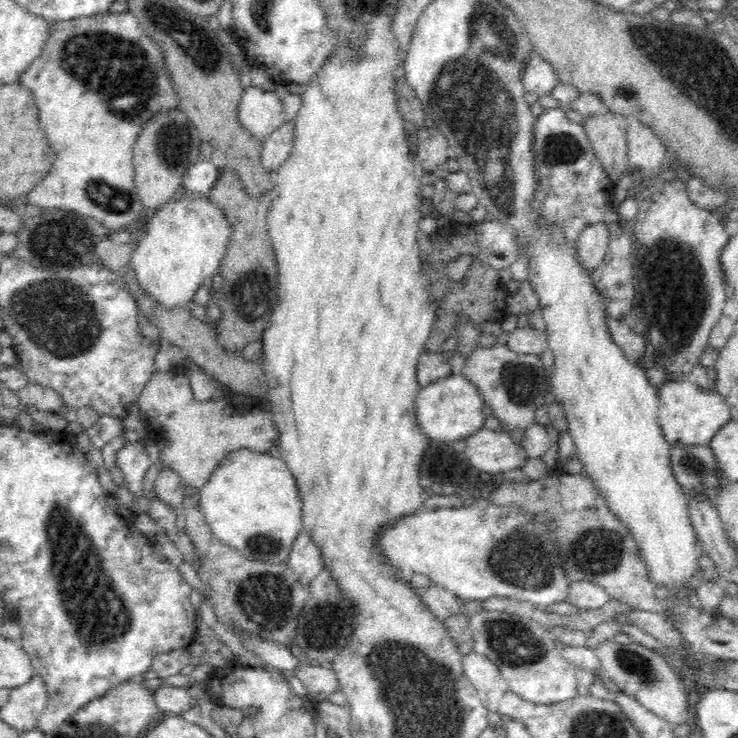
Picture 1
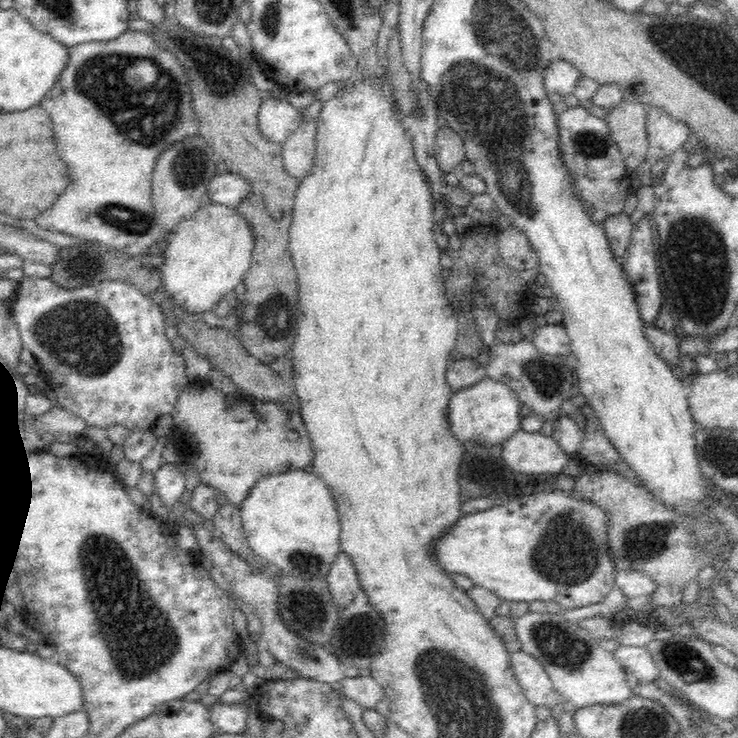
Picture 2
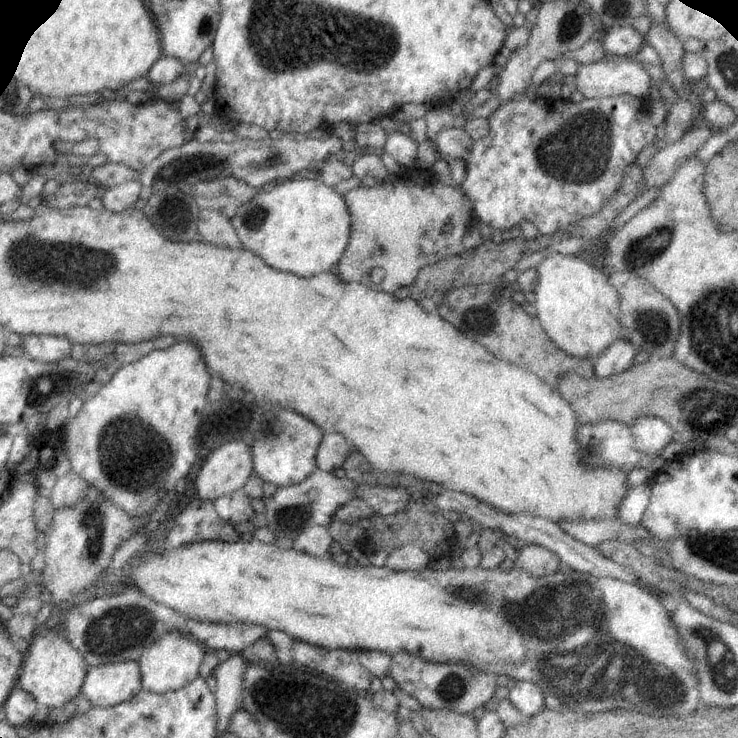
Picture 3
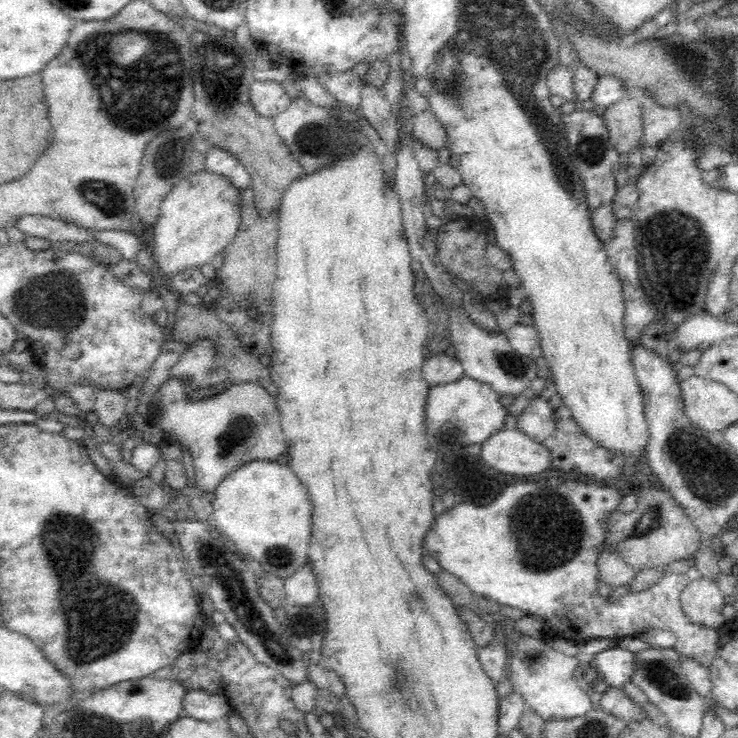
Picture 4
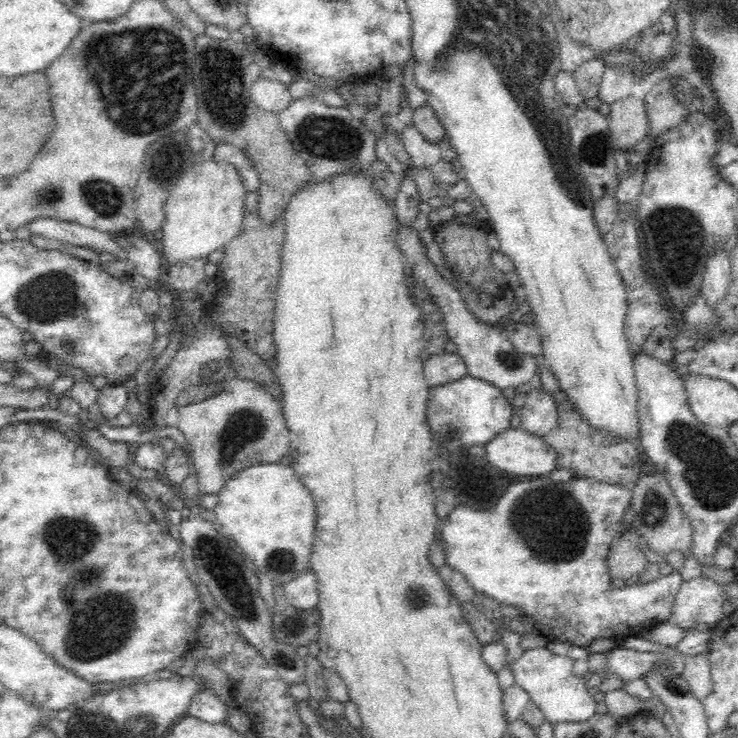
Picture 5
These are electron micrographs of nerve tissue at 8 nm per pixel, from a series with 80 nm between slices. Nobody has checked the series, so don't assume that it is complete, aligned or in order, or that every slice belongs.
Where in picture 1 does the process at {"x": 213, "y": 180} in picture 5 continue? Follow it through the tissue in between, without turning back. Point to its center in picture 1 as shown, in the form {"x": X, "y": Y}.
{"x": 185, "y": 243}

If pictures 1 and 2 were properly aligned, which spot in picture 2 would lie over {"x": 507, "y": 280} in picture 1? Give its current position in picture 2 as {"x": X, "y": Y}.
{"x": 530, "y": 281}

